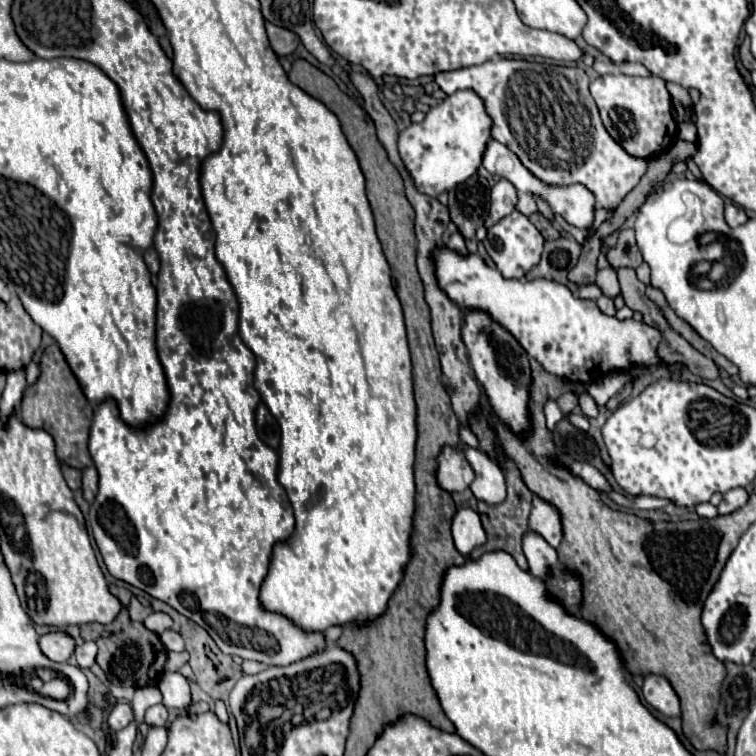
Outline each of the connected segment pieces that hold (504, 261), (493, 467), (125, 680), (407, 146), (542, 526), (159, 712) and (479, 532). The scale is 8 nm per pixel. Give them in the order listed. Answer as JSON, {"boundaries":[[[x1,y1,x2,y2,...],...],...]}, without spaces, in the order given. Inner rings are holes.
{"boundaries":[[[513,210,509,216,499,220,497,224,493,224,487,230,487,238,483,240,487,254,491,256,497,270,505,278,525,278,527,272,539,264,541,252,543,252,543,242,545,242,545,238,541,236,541,232,529,222,527,216,523,216,517,210]],[[465,448,463,454,475,472,475,480,471,482,475,498,485,500,487,504,503,502,507,496,507,488,503,484,503,472,497,462,477,448]],[[137,622,123,628,121,632,111,632,109,638,99,640,97,664,103,668,103,672,109,676,113,684,135,686,135,688,157,684,159,678,163,676,165,660,167,660,167,652,159,636,155,632,149,632,143,624]],[[459,90,431,106,421,124,411,124,399,134,399,154,417,190,427,196,439,196,479,170,489,140,491,116,487,116,483,98,471,90]],[[535,496,535,500,533,500,533,508,529,514,529,528,535,530,537,534,541,534,553,548,557,548,563,538,559,510,551,502,547,502,539,496]],[[155,704,145,712,145,722,149,726,165,726,167,718,169,718,169,714,167,714,167,708,163,704]],[[461,508,457,510,455,518,453,518,453,540,457,550,463,556,469,556,469,552,475,546,481,546,487,542,487,534,483,532,483,524,481,518,475,510,471,508]]]}

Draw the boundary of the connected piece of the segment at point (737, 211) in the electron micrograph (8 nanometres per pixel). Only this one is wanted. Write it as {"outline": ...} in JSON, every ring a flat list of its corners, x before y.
{"outline":[[727,204,725,206,725,220,729,226,739,226,739,224,745,224,749,218,745,214,745,210,741,206,735,206,735,204]]}

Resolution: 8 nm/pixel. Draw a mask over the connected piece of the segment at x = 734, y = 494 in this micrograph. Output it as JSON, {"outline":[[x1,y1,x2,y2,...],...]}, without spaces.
{"outline":[[733,488,733,490,725,492,721,504,717,506,719,508,719,514,731,514,731,512,735,512,737,508,745,506,747,498,749,498,749,494,747,494,745,488]]}

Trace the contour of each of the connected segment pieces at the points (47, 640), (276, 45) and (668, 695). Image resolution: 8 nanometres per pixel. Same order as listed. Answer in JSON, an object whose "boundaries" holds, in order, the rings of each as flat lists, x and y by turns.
{"boundaries":[[[49,632,43,636,43,642,39,642,39,648,53,662,67,662,75,644,73,638,63,632]],[[265,22,265,28,267,28,267,34,269,34,269,42,271,42,277,56,289,56,289,54,295,52,295,48,299,44,299,38,293,32,289,32,285,28,279,28,271,22]],[[655,674,645,676,645,682,643,682,643,698,657,712,661,712,663,716,669,716,669,718,681,716,679,698,677,698,675,690,671,688,671,684,663,676,655,676]]]}

